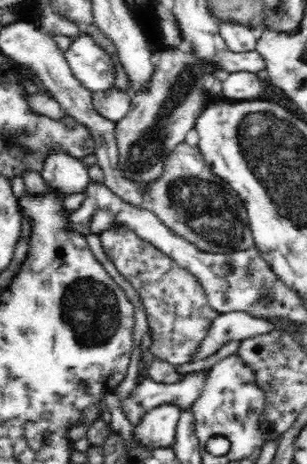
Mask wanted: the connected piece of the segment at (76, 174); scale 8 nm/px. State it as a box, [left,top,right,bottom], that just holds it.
[40,150,91,196]

